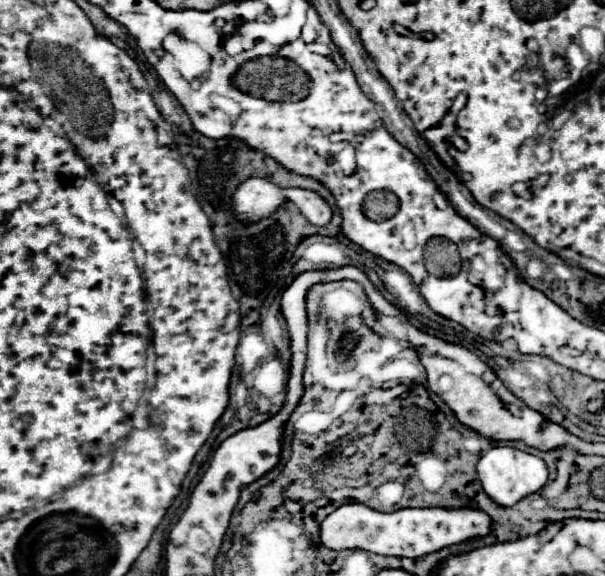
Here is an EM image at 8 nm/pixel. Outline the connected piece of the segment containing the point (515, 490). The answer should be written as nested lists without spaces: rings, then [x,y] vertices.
[[[492,447],[492,449],[488,449],[486,453],[482,453],[476,469],[478,469],[478,477],[480,477],[484,491],[502,507],[510,507],[516,501],[528,497],[530,493],[536,493],[548,481],[546,463],[536,455],[514,449],[514,447]]]

